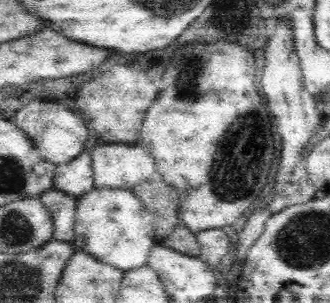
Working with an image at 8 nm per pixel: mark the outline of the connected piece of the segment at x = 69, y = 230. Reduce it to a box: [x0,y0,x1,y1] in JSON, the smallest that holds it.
[38,188,77,242]

